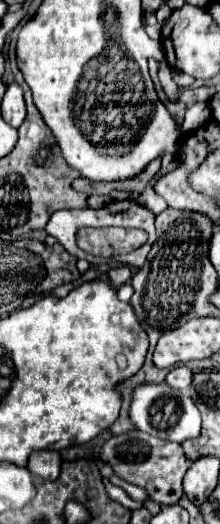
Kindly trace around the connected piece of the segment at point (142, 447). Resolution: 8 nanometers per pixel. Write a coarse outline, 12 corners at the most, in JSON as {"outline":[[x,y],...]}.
{"outline":[[113,436],[101,460],[161,506],[183,498],[181,444]]}

